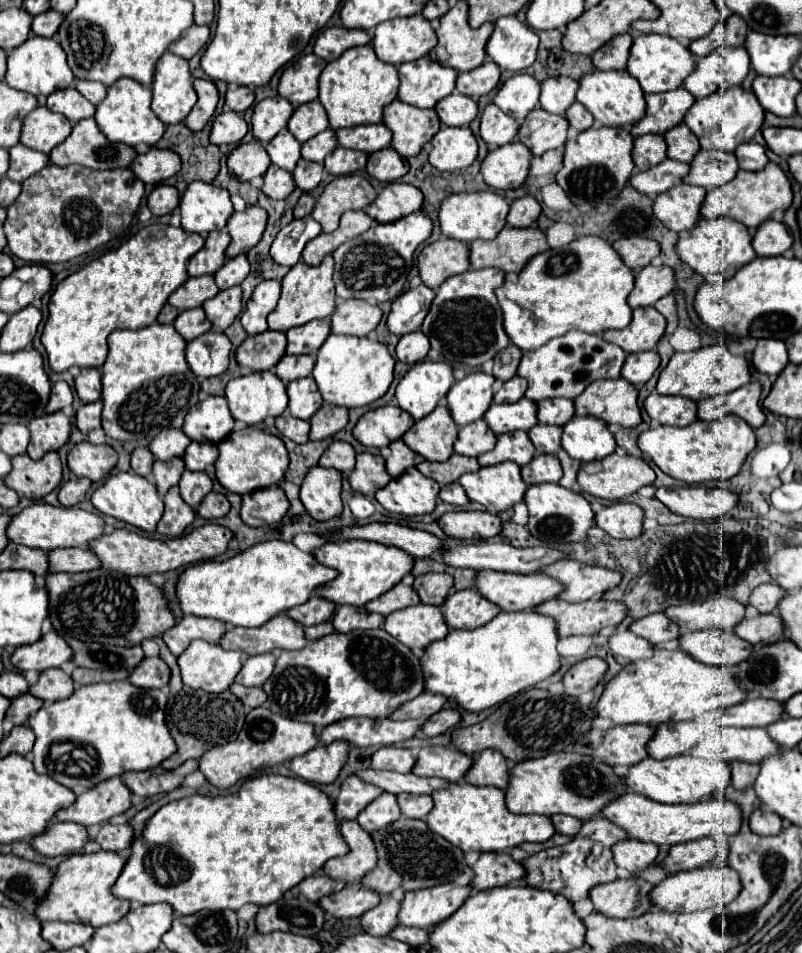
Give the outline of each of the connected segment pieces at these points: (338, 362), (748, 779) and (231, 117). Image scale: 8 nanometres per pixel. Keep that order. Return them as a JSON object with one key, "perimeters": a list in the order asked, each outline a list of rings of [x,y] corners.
{"perimeters":[[[[331,333],[317,351],[313,379],[327,403],[341,405],[347,409],[363,407],[387,393],[393,381],[393,365],[395,359],[391,357],[391,353],[383,343],[371,341],[367,337],[349,337]]],[[[733,761],[731,763],[731,785],[735,789],[745,789],[753,785],[753,779],[757,779],[759,765],[753,763],[743,763],[743,761]]],[[[223,111],[215,117],[213,129],[211,129],[211,143],[215,145],[229,145],[239,143],[247,133],[247,123],[241,113],[235,111]]]]}

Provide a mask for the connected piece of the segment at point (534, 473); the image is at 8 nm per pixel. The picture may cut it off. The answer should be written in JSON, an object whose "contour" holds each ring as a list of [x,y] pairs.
{"contour":[[[537,455],[531,463],[521,467],[521,475],[527,485],[559,483],[559,479],[563,477],[563,469],[555,455]]]}

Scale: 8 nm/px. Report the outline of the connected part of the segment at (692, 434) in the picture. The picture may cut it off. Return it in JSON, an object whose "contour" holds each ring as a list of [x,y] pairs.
{"contour":[[[725,415],[717,421],[697,419],[687,427],[659,425],[639,435],[639,449],[647,453],[663,473],[685,483],[725,481],[735,477],[747,455],[755,449],[755,443],[755,431],[743,419],[737,419],[737,415]]]}

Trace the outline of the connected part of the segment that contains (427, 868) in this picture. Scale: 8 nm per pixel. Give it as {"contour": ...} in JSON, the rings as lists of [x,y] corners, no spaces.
{"contour":[[[399,817],[389,827],[383,827],[381,831],[371,833],[371,839],[377,847],[377,867],[365,875],[359,883],[363,887],[369,887],[371,891],[377,891],[379,895],[389,895],[395,889],[413,891],[413,889],[425,889],[435,887],[445,881],[453,881],[467,865],[463,859],[463,851],[455,845],[451,845],[441,835],[429,831],[425,821],[415,821],[407,817]]]}

